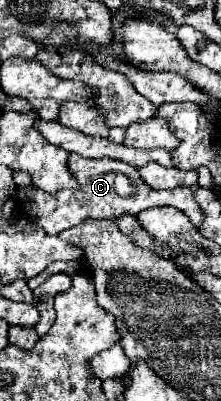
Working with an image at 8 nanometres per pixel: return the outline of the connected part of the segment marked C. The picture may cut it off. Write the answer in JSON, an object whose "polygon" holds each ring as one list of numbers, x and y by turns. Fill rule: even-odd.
{"polygon":[[75,153,69,155,69,171,75,177,75,181,79,183,79,189,71,189,71,191,57,191,55,199,29,185,19,189,19,203,25,205,25,209,29,209,31,205,31,213,23,213,27,215,27,219,35,221,47,235,59,235,63,229,69,229,73,225,77,225,79,221,83,221,83,217,95,217,95,219,119,219,123,215,131,215,137,217,143,209,149,207,163,207,163,205,173,205,177,209,181,209,185,215,189,215,189,219,193,221,195,227,201,225,201,211,197,209,197,203,193,199,193,191,191,189,175,189,175,191,153,191,147,189,145,181,139,177,137,169,123,163,123,161,115,161,115,159,83,159]]}

